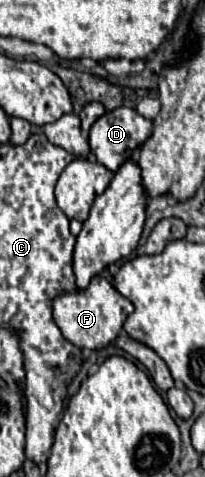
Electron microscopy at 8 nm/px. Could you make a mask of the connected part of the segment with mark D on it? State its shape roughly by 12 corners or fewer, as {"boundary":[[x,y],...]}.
{"boundary":[[135,109],[101,115],[91,153],[109,171],[151,135],[151,121]]}

